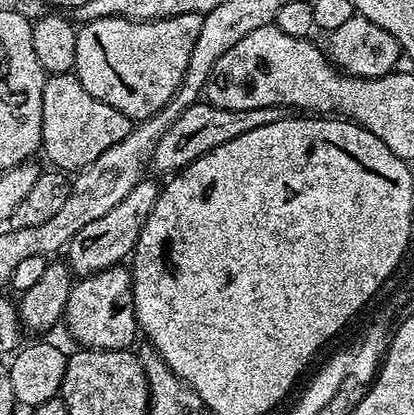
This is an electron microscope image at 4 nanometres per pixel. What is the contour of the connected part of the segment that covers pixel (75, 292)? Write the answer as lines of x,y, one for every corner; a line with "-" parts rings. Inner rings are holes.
117,266
77,279
70,290
70,298
66,298
62,324
68,327
69,334
77,340
80,348
131,349
138,337
131,271

